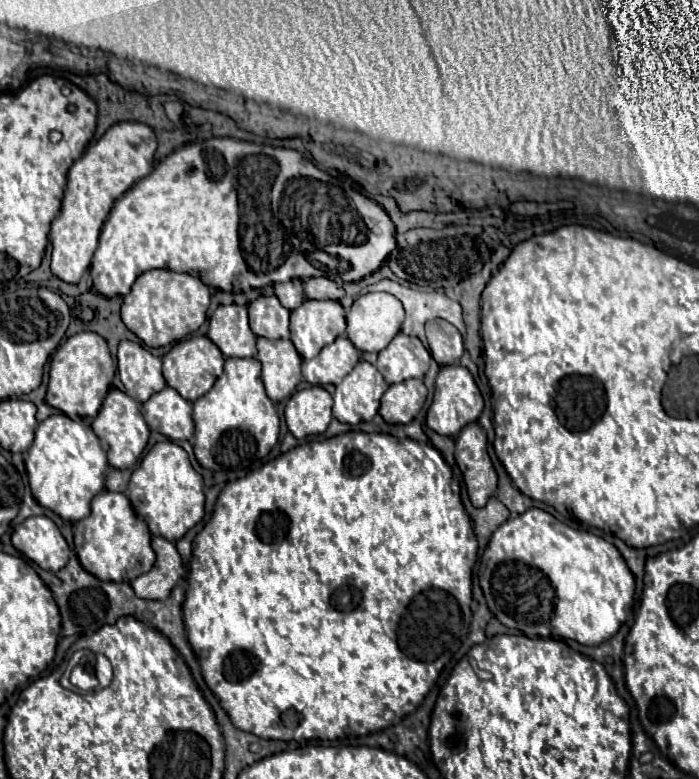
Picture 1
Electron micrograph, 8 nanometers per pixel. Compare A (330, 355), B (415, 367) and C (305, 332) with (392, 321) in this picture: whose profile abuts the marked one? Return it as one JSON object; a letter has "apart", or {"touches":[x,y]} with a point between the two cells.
{"A":{"touches":[353,343]},"B":{"touches":[390,342]},"C":{"touches":[345,321]}}

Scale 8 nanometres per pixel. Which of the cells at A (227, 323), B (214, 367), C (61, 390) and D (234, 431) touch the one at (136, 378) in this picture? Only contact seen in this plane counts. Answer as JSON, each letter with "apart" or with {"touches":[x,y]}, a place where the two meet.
{"A":"apart","B":{"touches":[162,372]},"C":{"touches":[116,366]},"D":"apart"}

